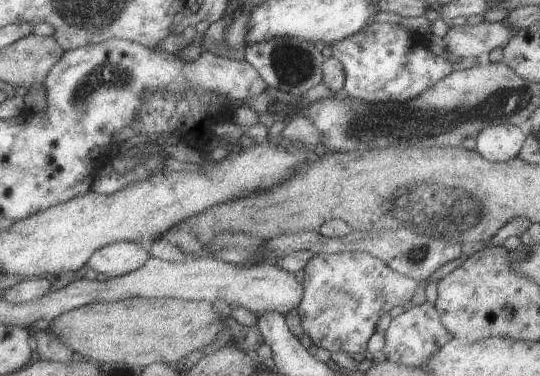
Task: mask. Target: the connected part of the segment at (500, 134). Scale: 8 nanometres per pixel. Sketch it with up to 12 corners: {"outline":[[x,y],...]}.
{"outline":[[518,125],[484,126],[474,150],[488,162],[517,156]]}

